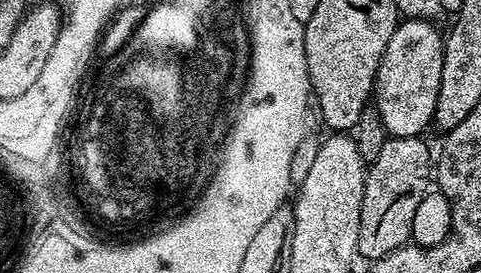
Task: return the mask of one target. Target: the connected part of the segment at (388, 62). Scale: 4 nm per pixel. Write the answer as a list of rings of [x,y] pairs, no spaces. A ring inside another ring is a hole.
[[[403,19],[398,25],[398,29],[392,34],[392,38],[388,38],[388,46],[384,50],[384,54],[380,58],[380,66],[378,73],[374,79],[374,95],[373,99],[376,101],[376,107],[380,118],[384,122],[387,133],[390,136],[422,136],[425,133],[425,128],[428,129],[434,123],[434,115],[436,114],[436,100],[440,98],[440,78],[444,74],[444,36],[440,31],[438,33],[439,25],[428,20],[408,20]]]

